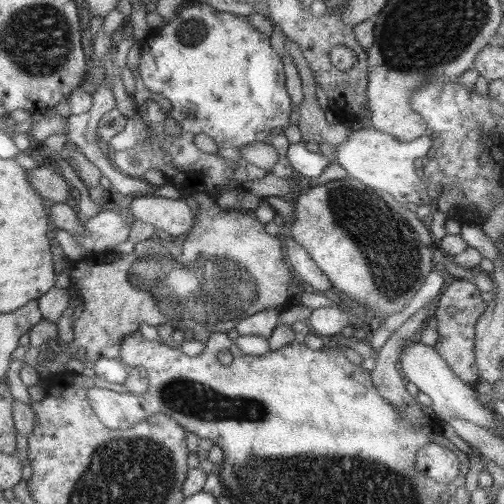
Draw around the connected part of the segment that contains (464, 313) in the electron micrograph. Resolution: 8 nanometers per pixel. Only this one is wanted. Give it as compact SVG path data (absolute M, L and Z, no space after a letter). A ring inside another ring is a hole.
M451 279L445 291L437 297L437 310L433 316L437 321L437 340L433 349L443 357L449 369L473 389L478 389L480 381L474 357L474 327L479 316L486 310L486 302L481 299L479 292L467 280Z

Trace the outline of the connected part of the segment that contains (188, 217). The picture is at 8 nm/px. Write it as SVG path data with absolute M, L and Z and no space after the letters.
M153 193L134 196L129 213L132 221L149 223L174 238L182 236L194 224L192 204L184 198L171 200Z

